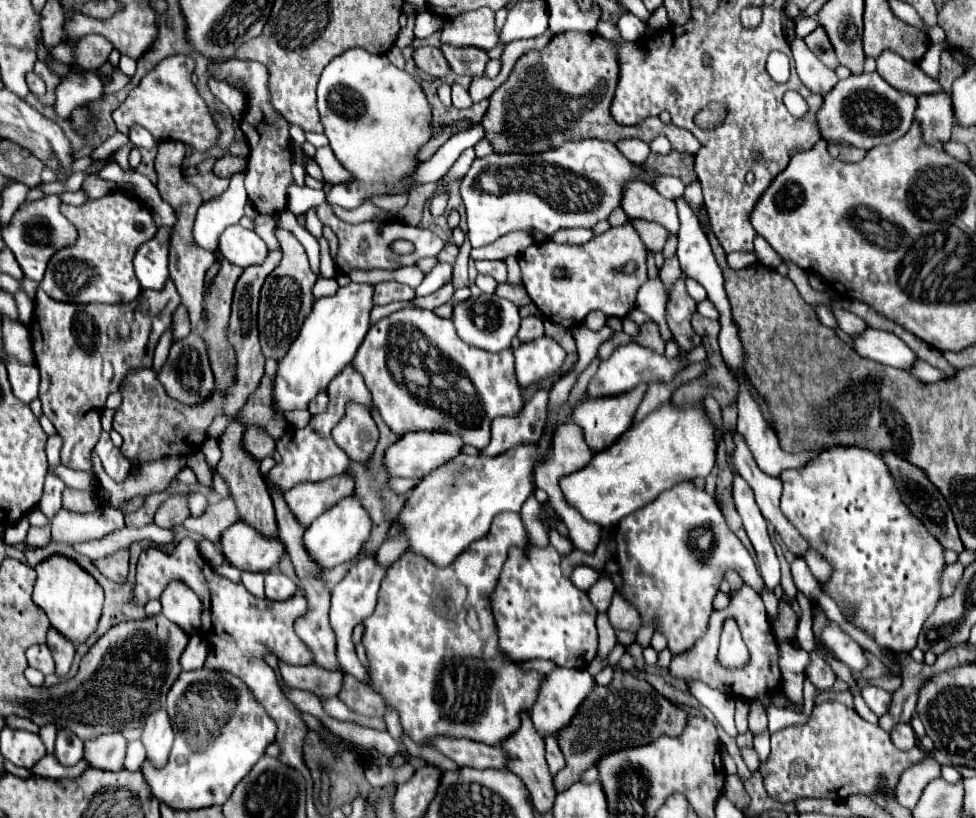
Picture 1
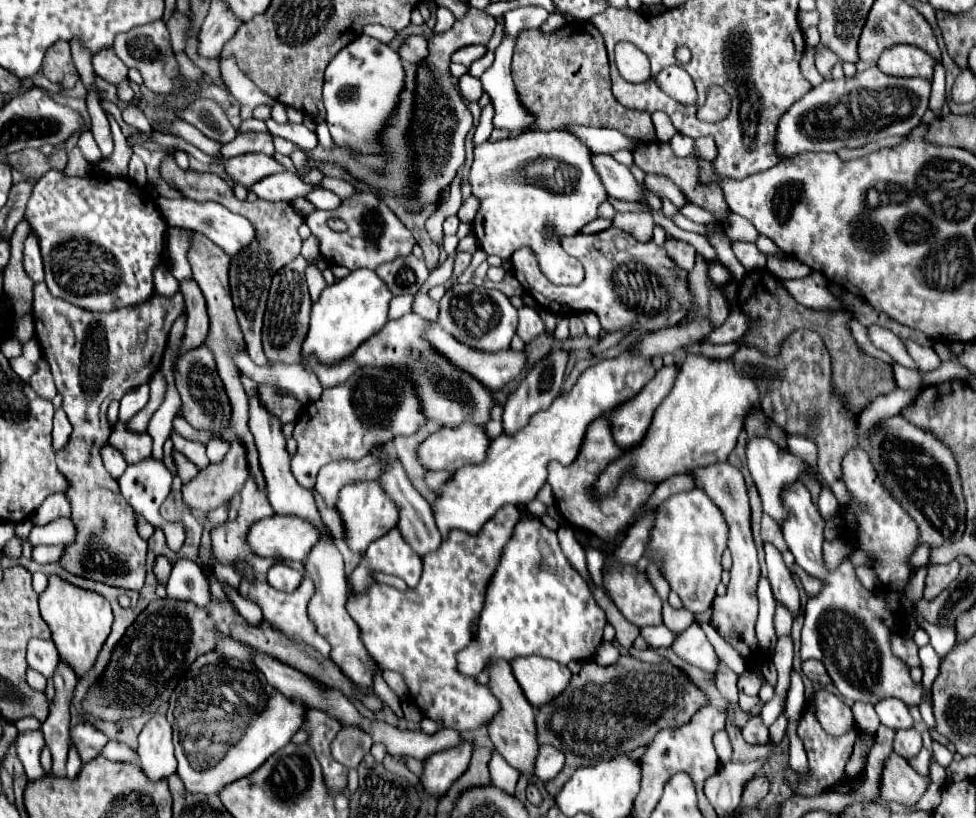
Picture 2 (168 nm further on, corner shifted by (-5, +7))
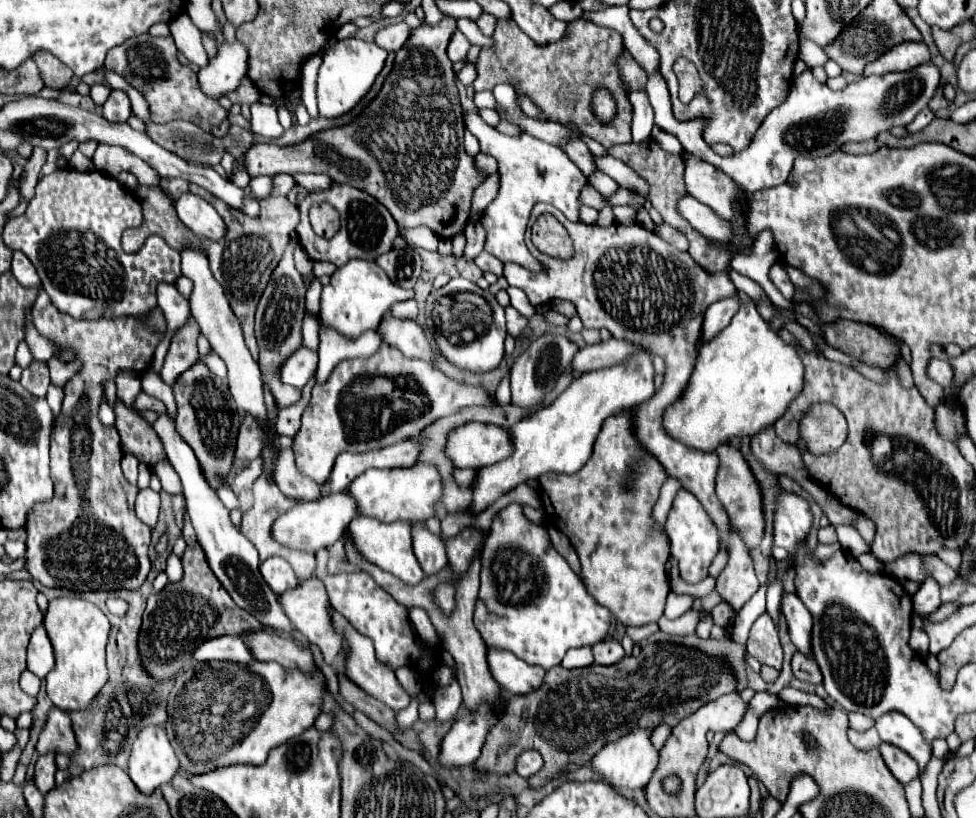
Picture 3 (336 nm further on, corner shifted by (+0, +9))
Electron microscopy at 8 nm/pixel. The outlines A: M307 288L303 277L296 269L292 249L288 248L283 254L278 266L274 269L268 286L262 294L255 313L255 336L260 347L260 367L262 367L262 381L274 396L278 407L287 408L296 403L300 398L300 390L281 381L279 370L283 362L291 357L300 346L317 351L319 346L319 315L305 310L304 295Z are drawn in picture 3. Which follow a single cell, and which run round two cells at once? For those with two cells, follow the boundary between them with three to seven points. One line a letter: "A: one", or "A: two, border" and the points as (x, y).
A: two, border (305, 310), (301, 329), (303, 345)

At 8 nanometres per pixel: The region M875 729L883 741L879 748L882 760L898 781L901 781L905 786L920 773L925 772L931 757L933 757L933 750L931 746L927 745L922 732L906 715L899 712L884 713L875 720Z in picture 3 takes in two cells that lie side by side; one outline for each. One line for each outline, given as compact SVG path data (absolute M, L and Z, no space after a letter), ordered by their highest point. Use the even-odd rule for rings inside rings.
M888 712L875 720L875 729L880 739L887 744L896 745L896 748L912 756L919 767L919 772L926 770L933 750L927 745L922 732L903 713Z
M883 742L879 751L892 775L897 777L898 781L901 781L904 786L919 776L920 772L916 761L902 749L896 748L896 745Z

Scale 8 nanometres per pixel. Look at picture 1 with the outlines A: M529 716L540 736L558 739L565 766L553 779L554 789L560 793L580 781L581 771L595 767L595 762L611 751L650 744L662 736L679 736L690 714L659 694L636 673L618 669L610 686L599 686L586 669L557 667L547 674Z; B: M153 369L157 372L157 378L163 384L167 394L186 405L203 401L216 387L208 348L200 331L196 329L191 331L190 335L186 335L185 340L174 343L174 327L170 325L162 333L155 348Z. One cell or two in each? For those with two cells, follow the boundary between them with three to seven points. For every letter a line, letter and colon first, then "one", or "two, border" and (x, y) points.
A: two, border (597, 685), (578, 711), (557, 736)
B: two, border (173, 342), (169, 348), (166, 361), (156, 371)

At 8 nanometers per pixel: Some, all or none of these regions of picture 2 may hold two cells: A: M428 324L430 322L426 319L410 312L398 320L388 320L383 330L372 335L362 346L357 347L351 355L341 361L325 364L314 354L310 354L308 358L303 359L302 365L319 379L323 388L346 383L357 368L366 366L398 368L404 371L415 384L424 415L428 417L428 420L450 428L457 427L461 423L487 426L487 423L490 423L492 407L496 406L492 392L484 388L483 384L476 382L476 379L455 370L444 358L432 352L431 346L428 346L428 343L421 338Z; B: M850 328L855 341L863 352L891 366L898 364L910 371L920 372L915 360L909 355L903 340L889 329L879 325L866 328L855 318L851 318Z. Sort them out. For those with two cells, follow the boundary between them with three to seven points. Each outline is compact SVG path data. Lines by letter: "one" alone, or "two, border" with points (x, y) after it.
A: one
B: two, border (868, 328), (869, 338), (896, 363)

